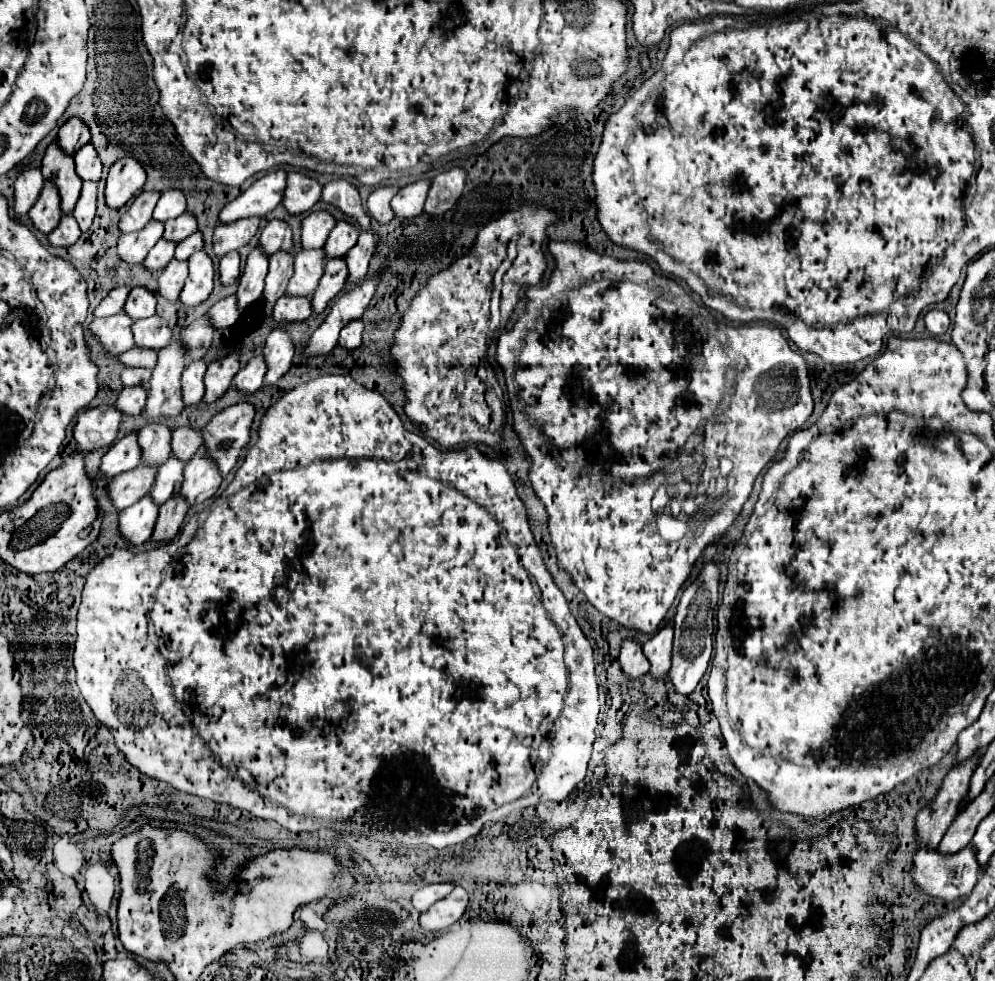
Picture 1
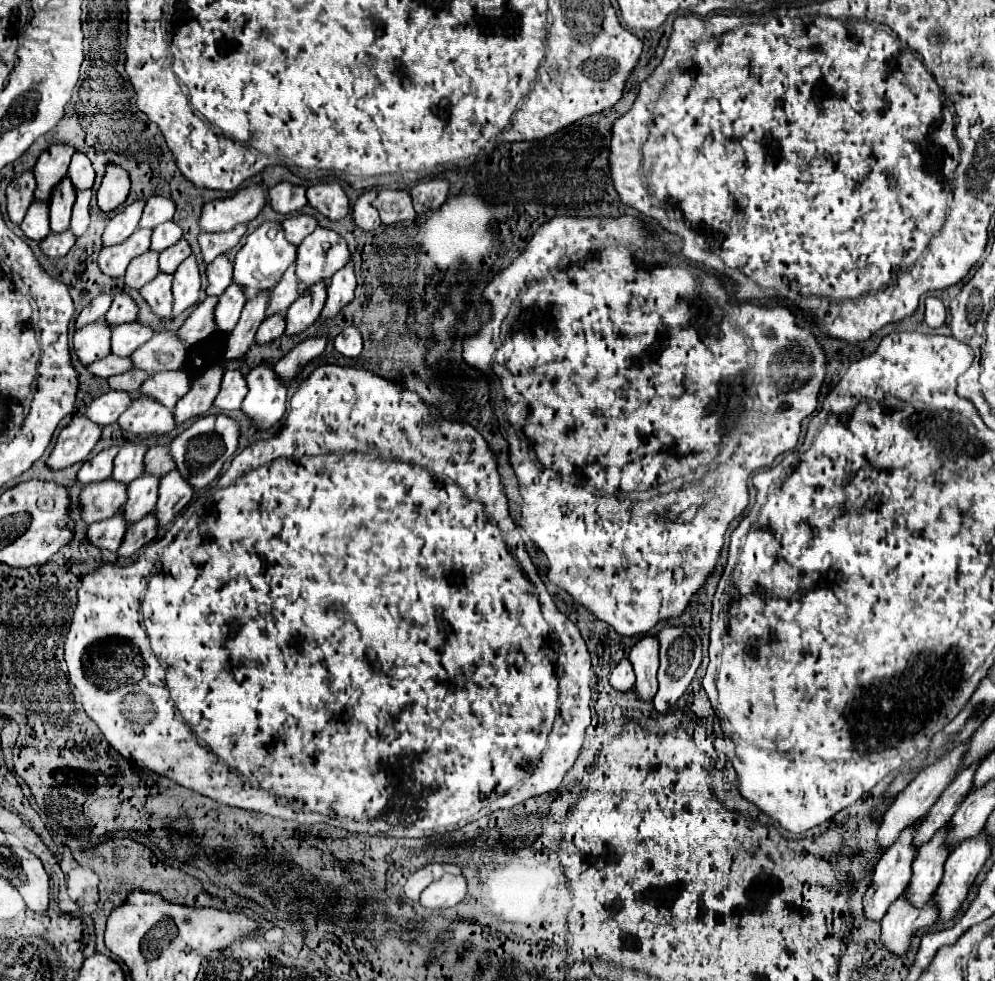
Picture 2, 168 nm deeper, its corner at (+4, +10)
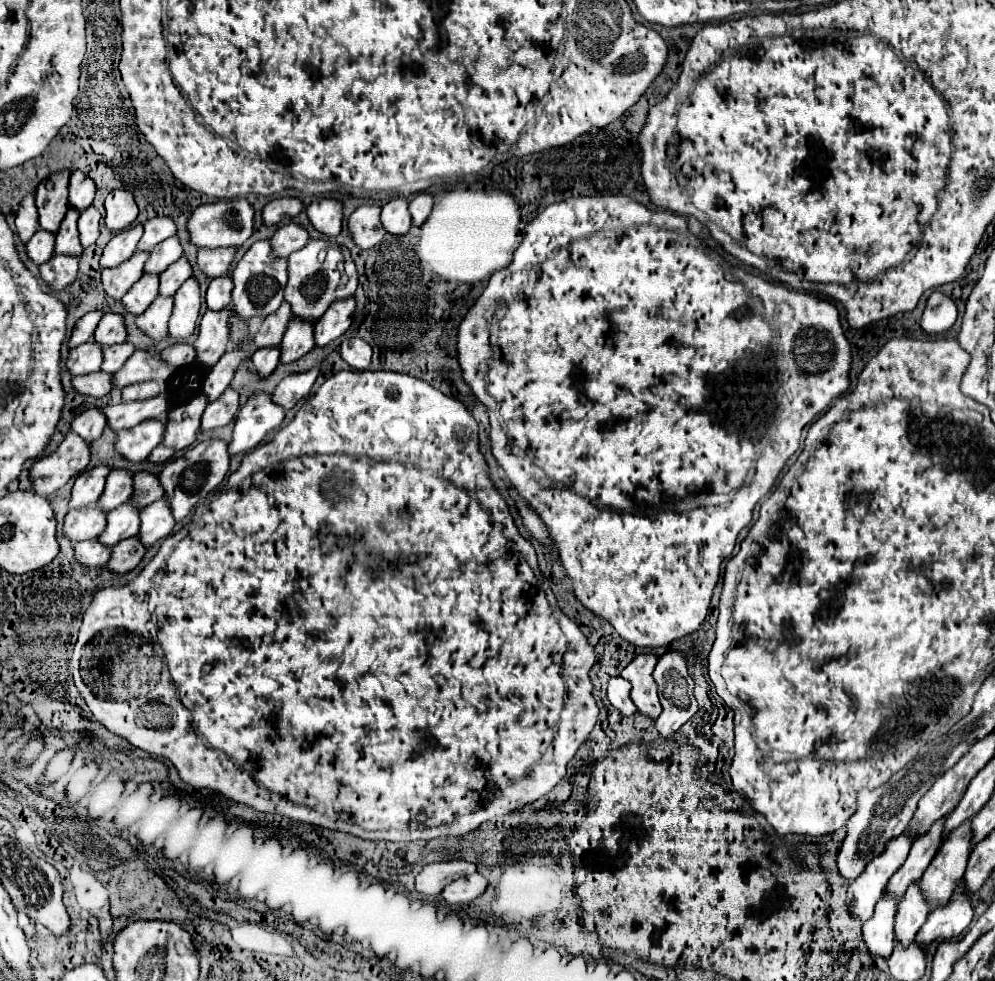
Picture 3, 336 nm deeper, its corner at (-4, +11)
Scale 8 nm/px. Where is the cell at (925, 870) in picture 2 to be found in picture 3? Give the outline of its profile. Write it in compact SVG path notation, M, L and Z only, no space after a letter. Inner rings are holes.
M914 882L908 888L904 900L900 900L898 904L894 918L894 940L904 948L908 948L914 942L914 936L922 928L926 918L928 918L928 904L924 902L918 882Z

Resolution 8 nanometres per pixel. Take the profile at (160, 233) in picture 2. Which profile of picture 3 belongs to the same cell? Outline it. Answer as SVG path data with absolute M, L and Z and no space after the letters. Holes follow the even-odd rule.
M172 236L172 238L164 240L162 244L158 244L150 252L150 256L144 264L144 274L158 274L160 276L168 266L172 266L180 258L182 258L182 246L180 246L178 238Z

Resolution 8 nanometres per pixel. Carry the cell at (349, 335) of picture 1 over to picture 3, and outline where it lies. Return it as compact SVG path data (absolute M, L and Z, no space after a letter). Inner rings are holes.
M350 338L342 340L340 344L340 356L354 368L354 370L368 370L372 348L362 338Z

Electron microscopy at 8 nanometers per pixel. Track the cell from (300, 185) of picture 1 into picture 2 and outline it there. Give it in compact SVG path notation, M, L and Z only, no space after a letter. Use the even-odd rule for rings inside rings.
M288 181L274 185L268 191L268 197L270 197L272 209L278 213L296 213L298 209L302 209L308 203L306 201L306 187L292 185Z

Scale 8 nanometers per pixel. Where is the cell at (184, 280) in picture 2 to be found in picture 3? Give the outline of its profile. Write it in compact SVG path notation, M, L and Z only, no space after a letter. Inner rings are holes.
M188 278L176 292L174 312L168 322L168 336L174 342L186 342L196 328L200 312L200 288L194 278Z

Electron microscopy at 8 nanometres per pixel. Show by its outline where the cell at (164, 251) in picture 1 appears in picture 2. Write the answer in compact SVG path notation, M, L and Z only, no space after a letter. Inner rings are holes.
M148 249L146 253L142 253L140 257L134 257L134 259L130 261L130 265L128 265L124 283L126 283L128 287L140 289L144 283L152 281L152 279L160 273L158 257L160 257L160 253L150 253L150 249Z

